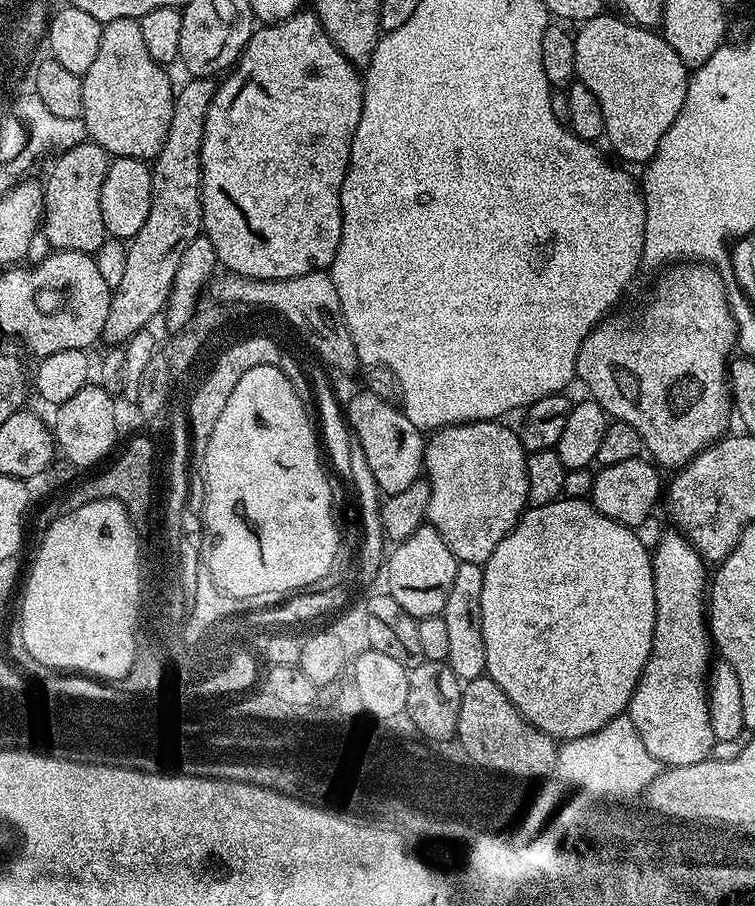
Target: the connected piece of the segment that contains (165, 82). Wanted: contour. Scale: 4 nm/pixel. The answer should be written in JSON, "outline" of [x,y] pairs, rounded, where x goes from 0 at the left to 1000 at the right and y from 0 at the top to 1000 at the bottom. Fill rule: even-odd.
{"outline":[[[184,21],[142,23],[130,61],[109,85],[109,131],[115,153],[139,163],[148,174],[166,172],[196,179],[207,173],[225,143],[233,111],[228,88],[217,79],[219,72],[204,68],[193,56]]]}

